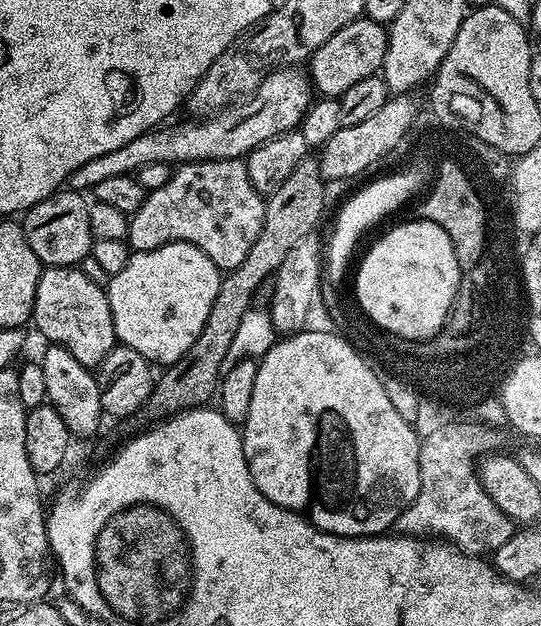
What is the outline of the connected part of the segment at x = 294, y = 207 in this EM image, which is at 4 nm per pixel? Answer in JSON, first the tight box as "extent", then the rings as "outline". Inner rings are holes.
{"extent":[128,158,327,434],"outline":[[[306,158],[299,162],[299,166],[295,166],[295,170],[291,170],[291,174],[287,174],[283,186],[267,197],[263,230],[259,230],[255,246],[251,246],[247,258],[243,258],[235,270],[222,275],[219,294],[215,294],[215,303],[211,305],[211,314],[207,314],[207,322],[199,338],[195,338],[191,350],[187,350],[179,362],[168,365],[162,371],[165,373],[156,377],[149,399],[128,417],[130,433],[136,434],[176,412],[204,408],[214,399],[223,369],[229,360],[231,342],[239,330],[239,322],[243,322],[243,318],[254,307],[253,291],[276,273],[283,258],[287,258],[291,246],[295,246],[302,238],[314,235],[316,228],[313,227],[320,222],[325,212],[325,188],[327,181],[321,177],[320,163],[316,159]]]}

